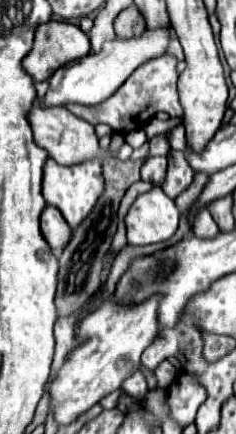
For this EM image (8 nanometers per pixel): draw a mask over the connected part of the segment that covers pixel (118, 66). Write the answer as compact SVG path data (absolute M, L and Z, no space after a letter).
M168 26L156 28L154 32L150 32L146 28L142 32L142 36L130 38L130 40L116 38L110 44L104 44L100 52L88 54L80 60L74 60L72 64L58 68L54 72L54 76L50 78L50 90L42 98L42 104L44 106L56 106L56 104L64 106L68 102L100 104L102 100L112 96L140 64L144 64L146 60L154 60L154 58L162 56L168 50L168 42L170 42L170 28Z

